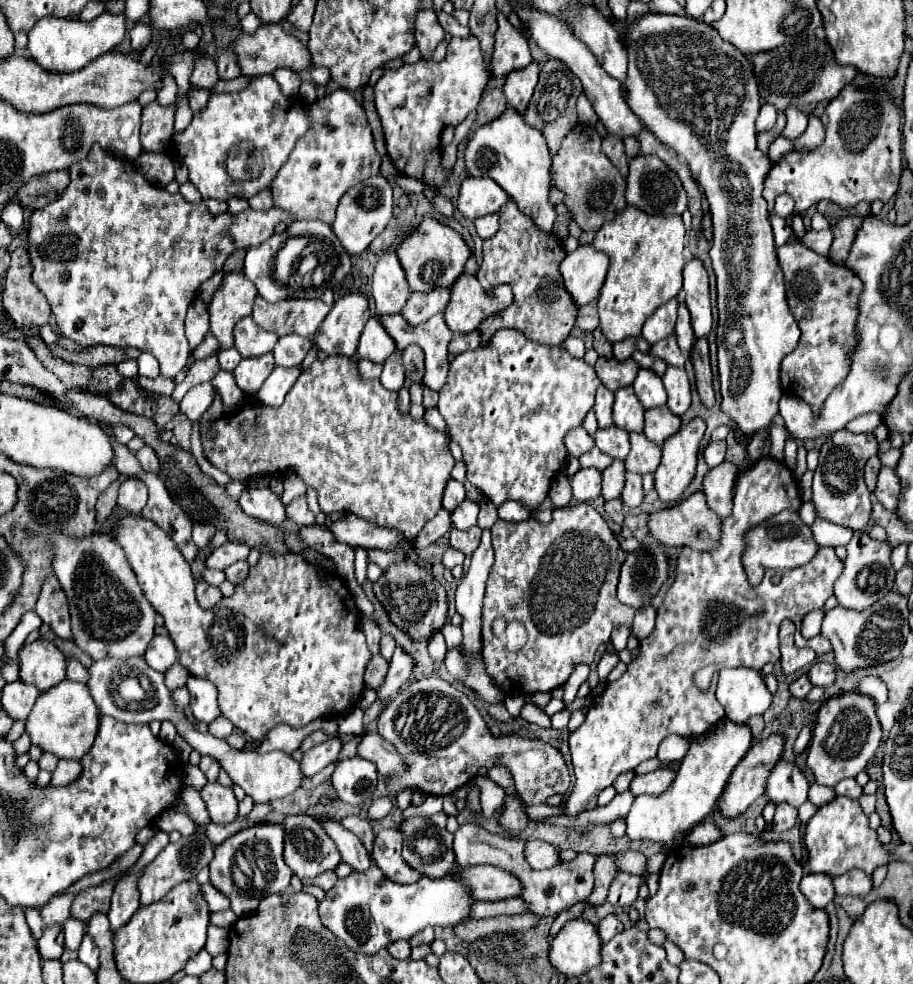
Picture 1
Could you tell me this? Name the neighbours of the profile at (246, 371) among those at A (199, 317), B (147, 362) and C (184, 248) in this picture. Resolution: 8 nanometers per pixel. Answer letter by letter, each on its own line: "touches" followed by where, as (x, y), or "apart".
A: apart
B: apart
C: apart

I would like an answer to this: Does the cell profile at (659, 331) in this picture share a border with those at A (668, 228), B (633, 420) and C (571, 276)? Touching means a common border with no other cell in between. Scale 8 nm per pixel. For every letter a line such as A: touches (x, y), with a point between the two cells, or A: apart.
A: touches (654, 311)
B: apart
C: apart

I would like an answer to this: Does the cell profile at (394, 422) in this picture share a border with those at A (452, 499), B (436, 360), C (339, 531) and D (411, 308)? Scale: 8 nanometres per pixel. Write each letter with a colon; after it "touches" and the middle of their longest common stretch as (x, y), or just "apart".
A: touches (443, 492)
B: apart
C: touches (374, 523)
D: apart

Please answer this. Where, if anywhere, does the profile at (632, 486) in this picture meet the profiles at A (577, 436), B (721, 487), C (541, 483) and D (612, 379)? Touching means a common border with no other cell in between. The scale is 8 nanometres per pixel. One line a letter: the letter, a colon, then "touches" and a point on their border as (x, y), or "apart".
A: apart
B: apart
C: apart
D: apart

